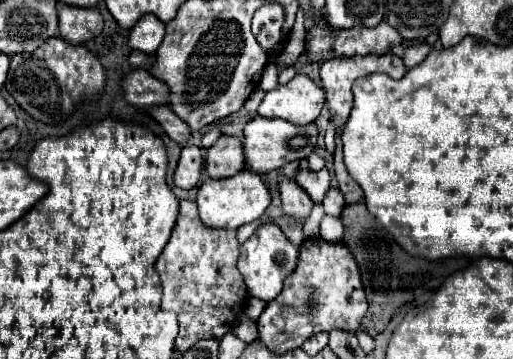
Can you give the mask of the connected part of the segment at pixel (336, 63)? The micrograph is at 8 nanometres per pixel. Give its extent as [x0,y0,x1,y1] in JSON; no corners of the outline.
[321,53,405,127]

